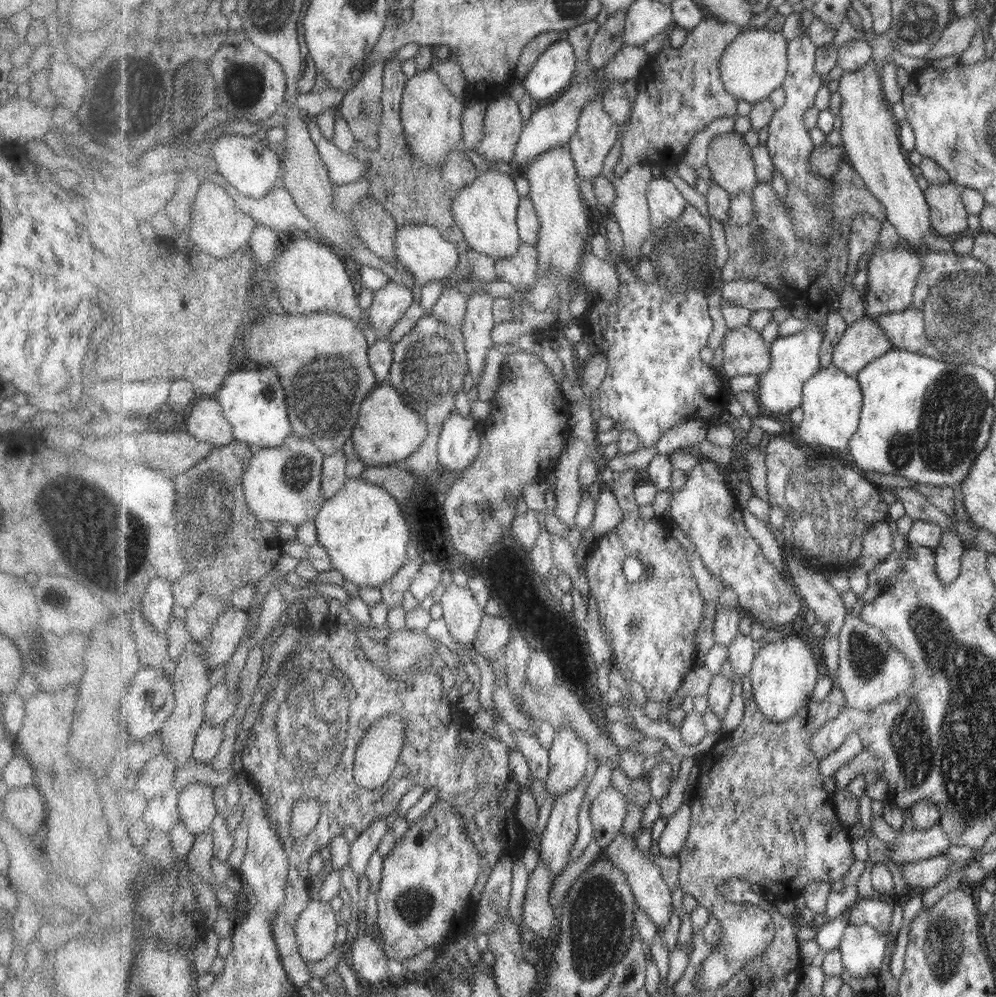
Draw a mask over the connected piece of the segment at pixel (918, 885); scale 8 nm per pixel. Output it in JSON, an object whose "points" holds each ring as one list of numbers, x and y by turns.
{"points":[[943,854,921,859,919,862,906,863,902,866,903,878,911,891,923,891,939,884,949,872,955,870,953,862]]}

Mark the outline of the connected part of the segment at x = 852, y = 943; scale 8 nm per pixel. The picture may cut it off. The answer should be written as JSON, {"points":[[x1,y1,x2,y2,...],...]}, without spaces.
{"points":[[850,923,838,949,842,953,844,968,853,976,866,978,879,975,888,946,887,938,870,925]]}

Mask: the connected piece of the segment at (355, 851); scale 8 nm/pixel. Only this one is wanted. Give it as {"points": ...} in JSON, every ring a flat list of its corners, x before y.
{"points":[[379,818,352,842,352,857,349,867,357,876,365,874,372,854,378,850,380,842,388,830,389,828,385,825,385,818]]}

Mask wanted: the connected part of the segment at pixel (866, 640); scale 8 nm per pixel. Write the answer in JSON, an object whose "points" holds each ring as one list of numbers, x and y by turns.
{"points":[[848,613,839,638,839,667,833,686,841,687,847,706,874,712,884,702,895,700,908,690,915,690,915,669,911,659,887,641,885,633,867,623,861,615]]}

